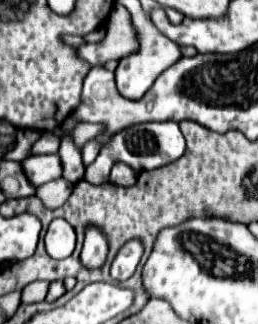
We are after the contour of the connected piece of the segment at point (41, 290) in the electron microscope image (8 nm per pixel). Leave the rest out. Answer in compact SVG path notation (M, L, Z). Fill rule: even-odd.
M40 280L40 282L30 282L24 290L22 290L22 304L32 304L32 302L42 302L46 298L48 292L48 282Z

